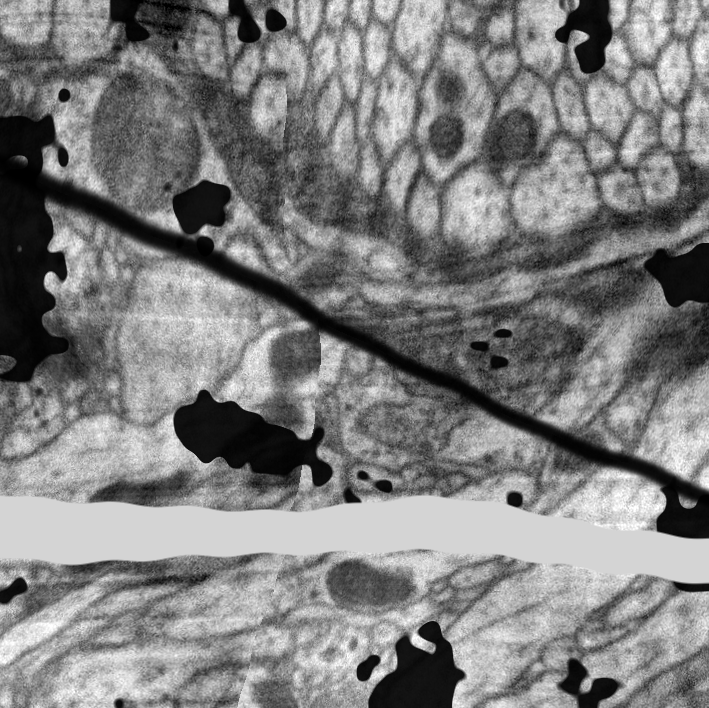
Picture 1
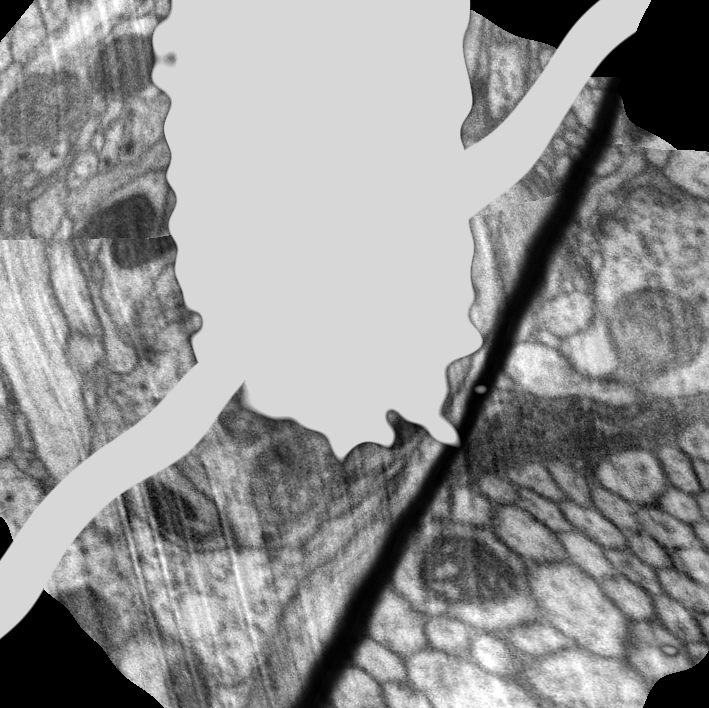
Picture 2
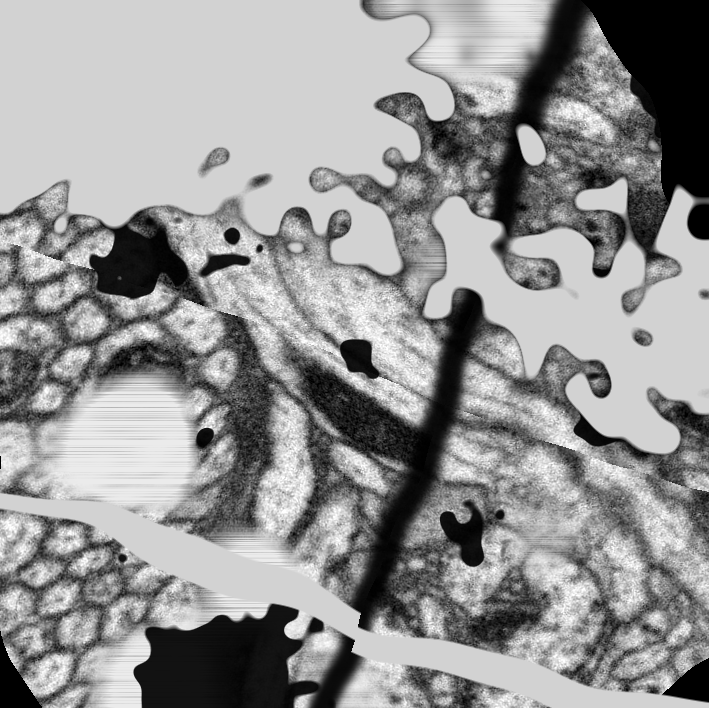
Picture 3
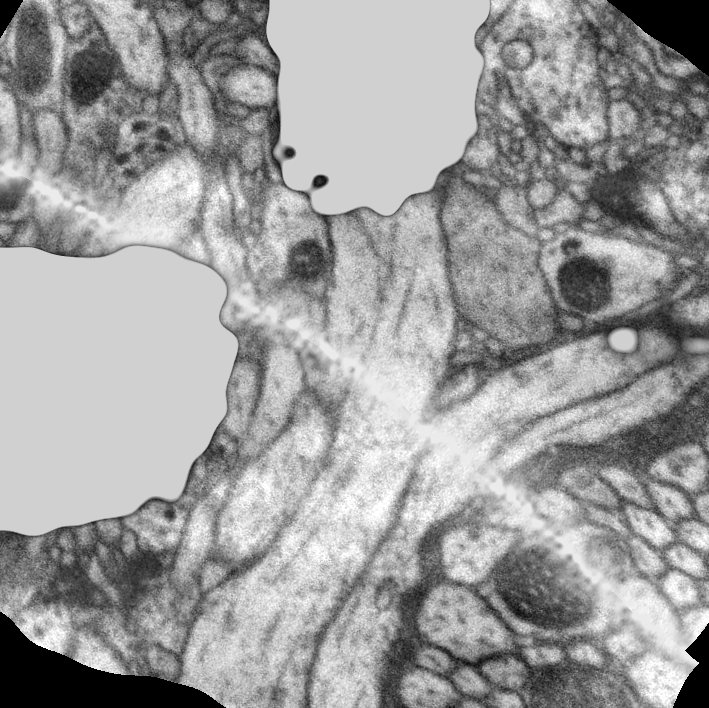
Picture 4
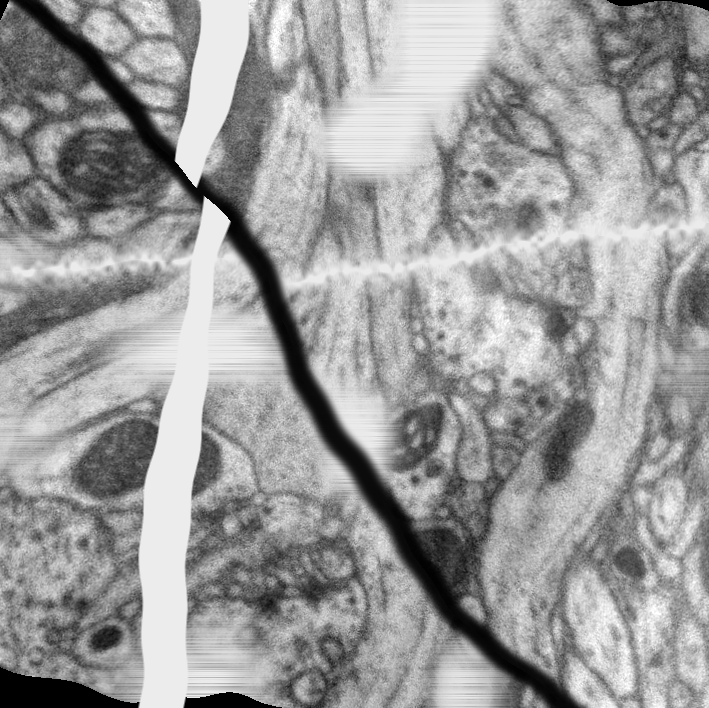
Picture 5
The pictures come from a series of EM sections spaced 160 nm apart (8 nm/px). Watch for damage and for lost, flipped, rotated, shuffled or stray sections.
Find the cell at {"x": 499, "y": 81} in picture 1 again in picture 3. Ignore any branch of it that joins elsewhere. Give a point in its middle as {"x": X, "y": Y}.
{"x": 69, "y": 366}

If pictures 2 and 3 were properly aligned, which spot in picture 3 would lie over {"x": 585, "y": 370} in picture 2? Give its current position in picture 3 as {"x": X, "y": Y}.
{"x": 328, "y": 552}

